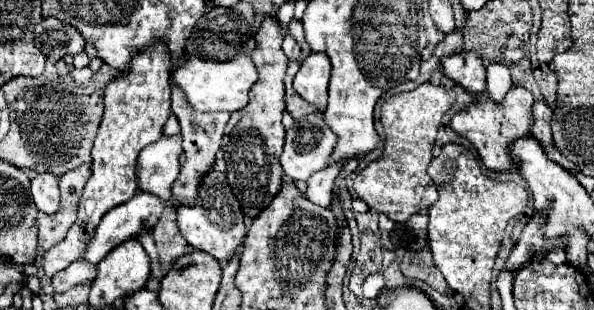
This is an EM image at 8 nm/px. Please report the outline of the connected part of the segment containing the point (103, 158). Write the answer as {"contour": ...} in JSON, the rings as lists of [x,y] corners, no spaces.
{"contour":[[[156,41],[144,47],[144,51],[134,53],[130,67],[108,81],[108,87],[104,89],[104,115],[92,147],[92,177],[84,187],[76,223],[58,245],[42,255],[42,269],[48,277],[54,277],[72,261],[78,261],[102,215],[136,193],[136,157],[146,145],[162,137],[162,127],[170,115],[170,61],[168,45]]]}

